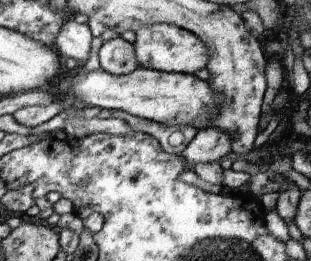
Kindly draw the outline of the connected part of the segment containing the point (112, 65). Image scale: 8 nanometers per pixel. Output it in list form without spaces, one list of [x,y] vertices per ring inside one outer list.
[[[119,36],[104,42],[99,50],[97,67],[113,75],[127,75],[140,67],[135,44]]]

